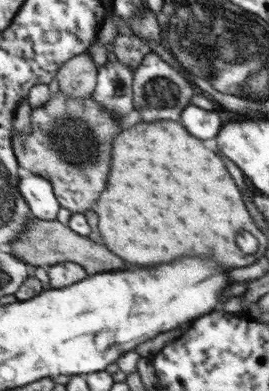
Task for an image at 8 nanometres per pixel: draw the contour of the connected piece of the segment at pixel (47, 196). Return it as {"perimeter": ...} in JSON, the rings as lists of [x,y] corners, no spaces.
{"perimeter":[[[25,173],[20,183],[21,196],[33,218],[52,221],[58,212],[54,188],[44,177]]]}

